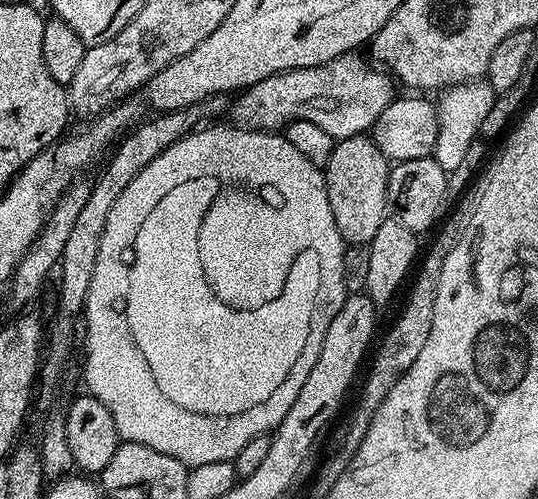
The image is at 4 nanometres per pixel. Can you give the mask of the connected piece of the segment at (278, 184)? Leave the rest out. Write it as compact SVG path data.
M226 125L226 126L227 126L227 127L207 127L207 126L204 126L204 127L203 127L203 128L202 128L202 129L196 129L196 130L194 130L194 131L192 131L192 132L191 132L191 133L190 133L190 134L188 134L188 135L185 135L185 136L183 136L183 138L181 138L181 139L179 139L179 140L178 140L178 141L176 141L176 143L173 143L173 144L171 144L171 145L169 145L169 147L168 147L168 148L166 148L166 149L165 149L165 150L164 150L164 151L163 151L163 152L162 152L162 153L161 153L161 154L160 154L160 155L159 155L159 156L158 156L158 157L157 157L157 158L156 158L156 159L155 159L155 160L151 160L151 161L149 161L149 163L148 163L148 164L147 164L147 165L145 165L145 167L144 167L144 168L143 168L143 169L141 169L141 171L140 171L140 172L139 172L139 173L137 173L137 175L136 175L136 176L135 176L135 177L133 177L133 179L132 179L132 181L131 181L131 182L129 182L129 185L128 185L128 187L127 187L127 188L126 188L126 189L125 189L125 191L124 191L124 192L123 192L123 193L121 193L121 195L120 195L120 196L119 196L119 197L117 197L117 201L113 201L113 209L109 209L109 217L108 217L108 218L107 218L107 220L106 220L106 221L105 221L105 233L101 233L101 249L97 249L97 265L93 265L93 277L92 277L92 278L91 278L91 280L90 280L90 281L89 281L89 293L88 293L88 294L87 294L87 301L86 301L86 303L84 303L84 305L83 305L83 309L82 309L82 312L81 312L81 319L82 319L82 322L83 322L83 319L84 319L84 321L85 321L85 322L87 322L87 336L85 336L85 337L84 337L84 339L81 339L81 345L82 345L82 341L83 341L83 379L84 379L84 381L85 381L85 382L87 382L87 387L86 387L86 390L87 390L87 391L88 391L88 392L89 392L89 393L90 393L90 395L91 395L91 396L93 396L93 397L94 397L94 398L95 398L95 399L96 399L96 400L97 400L97 401L101 401L101 405L105 405L105 409L109 409L109 413L113 413L113 425L117 425L117 433L118 433L118 434L119 434L119 438L120 438L120 440L122 440L122 442L125 442L125 443L140 443L140 444L141 444L141 445L149 445L149 449L157 449L157 453L165 453L165 454L166 454L166 455L168 455L168 456L169 456L169 457L173 457L173 458L174 458L174 459L176 459L176 460L177 460L177 461L181 461L181 462L182 462L182 463L183 463L183 464L184 464L184 465L186 465L186 467L188 467L188 468L189 468L189 469L190 469L190 468L192 468L192 467L196 467L196 466L197 466L197 465L209 465L209 461L225 461L225 460L226 460L226 459L229 459L229 460L232 460L232 461L234 461L234 459L235 459L235 458L236 458L236 457L237 457L237 453L241 453L241 449L245 449L245 445L249 445L249 441L253 441L253 437L257 437L257 436L258 436L258 435L265 435L265 434L268 434L268 433L271 433L271 432L274 432L274 430L275 430L275 428L276 428L276 427L278 427L278 426L279 426L279 422L280 422L280 421L282 421L282 419L283 419L283 418L284 418L284 417L285 417L285 413L289 413L289 409L290 409L290 408L291 408L291 403L292 403L292 402L293 402L293 401L297 401L297 393L301 393L301 385L305 385L305 377L309 377L309 369L313 369L313 365L314 365L314 364L315 364L315 362L316 362L316 361L317 361L317 357L318 357L318 356L319 356L319 354L320 354L320 353L321 353L321 341L325 341L325 333L326 333L326 332L327 332L327 330L328 330L328 329L329 329L329 321L333 321L333 317L337 317L337 313L338 313L338 312L339 312L339 310L340 310L340 309L341 309L341 305L342 305L342 304L343 304L343 303L344 303L344 301L345 301L345 300L347 300L347 296L348 296L348 294L349 294L349 292L348 292L348 290L347 290L347 281L346 281L346 278L345 278L345 276L344 276L344 273L343 273L343 248L344 248L344 246L345 246L345 244L344 244L344 241L343 241L343 238L342 238L342 237L341 237L341 233L340 233L340 232L339 232L339 230L338 230L338 229L337 229L337 225L336 225L336 224L335 224L335 222L334 222L334 221L333 221L333 209L329 209L329 197L328 197L328 196L327 196L327 180L326 180L326 178L325 178L325 175L324 175L324 172L323 172L323 171L322 171L322 170L320 170L320 168L317 168L317 167L315 167L315 166L314 166L314 165L313 165L313 161L309 161L309 160L308 160L308 159L306 159L306 158L305 158L305 157L301 157L301 153L297 153L297 149L293 149L293 145L289 145L289 141L288 141L288 140L287 140L287 138L285 138L285 137L284 137L284 136L283 136L283 135L282 135L282 134L279 134L279 133L272 133L272 132L269 132L269 131L252 131L252 130L250 130L250 129L248 129L248 128L246 128L246 127L244 127L244 126L242 126L242 125Z

